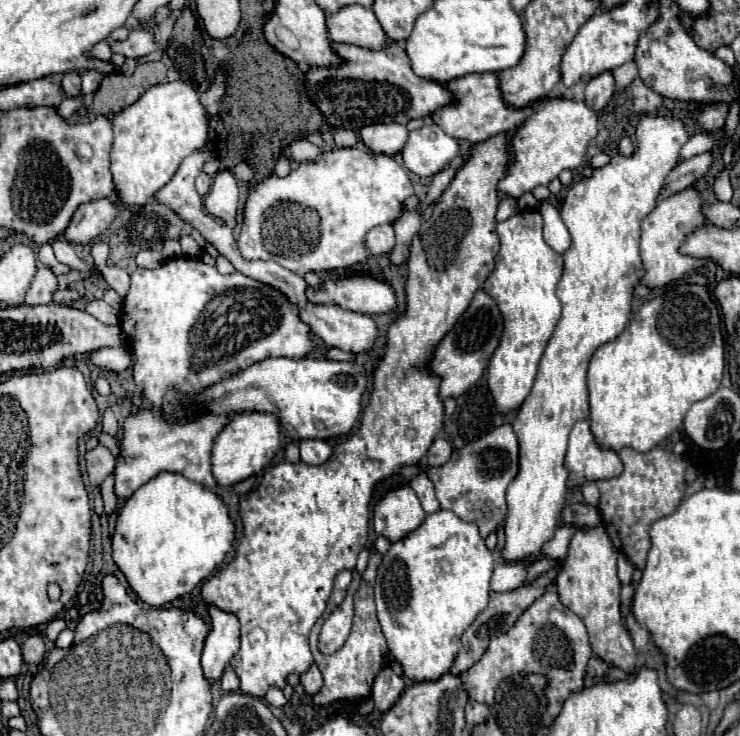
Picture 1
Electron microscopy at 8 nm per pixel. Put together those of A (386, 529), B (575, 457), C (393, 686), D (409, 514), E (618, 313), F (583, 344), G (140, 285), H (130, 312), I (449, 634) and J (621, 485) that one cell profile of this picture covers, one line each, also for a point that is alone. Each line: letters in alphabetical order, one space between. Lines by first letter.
A D
B
C
E F
G H
I
J

